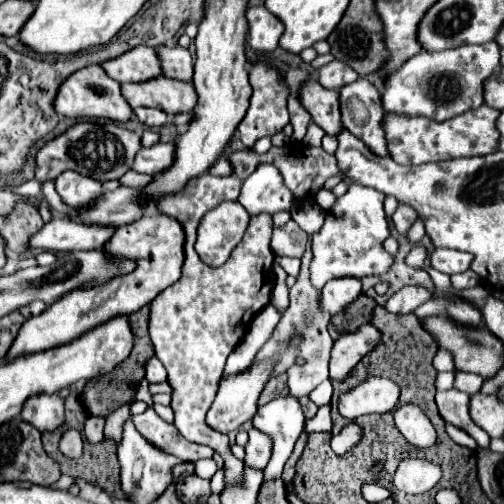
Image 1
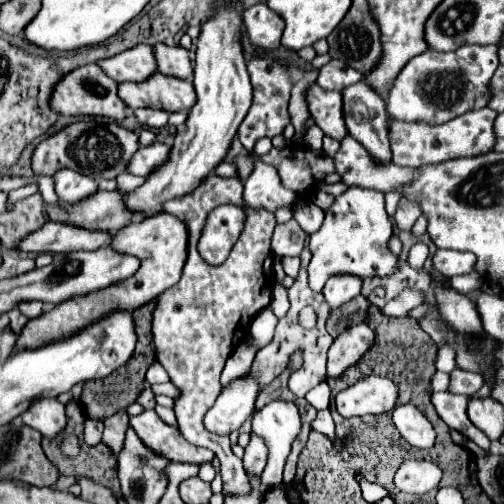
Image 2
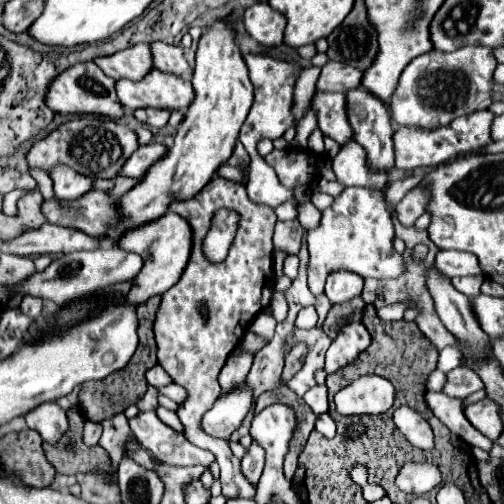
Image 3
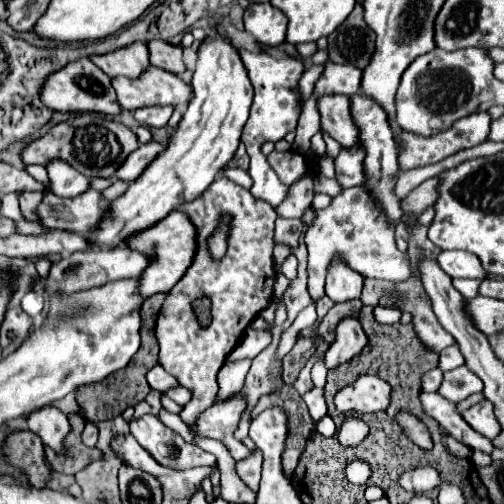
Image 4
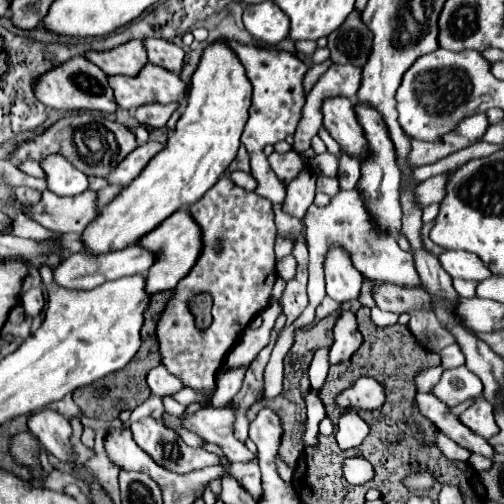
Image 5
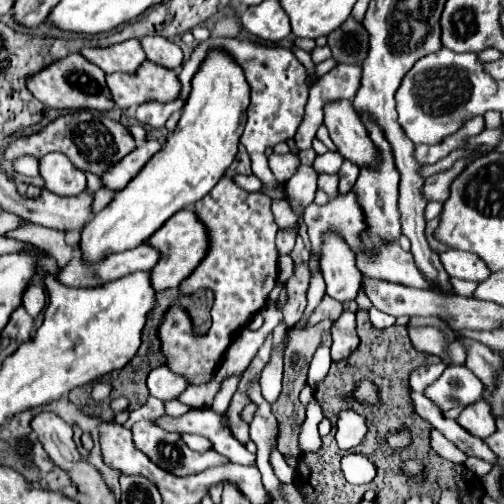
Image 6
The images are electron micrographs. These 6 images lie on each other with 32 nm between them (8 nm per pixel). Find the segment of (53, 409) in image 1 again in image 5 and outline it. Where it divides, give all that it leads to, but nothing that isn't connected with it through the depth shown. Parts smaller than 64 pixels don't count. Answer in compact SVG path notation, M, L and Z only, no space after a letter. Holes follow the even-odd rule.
M44 408L40 412L30 414L28 418L28 430L38 436L38 440L42 442L42 446L52 452L58 460L68 462L72 460L72 446L68 442L72 428L70 422L56 410Z

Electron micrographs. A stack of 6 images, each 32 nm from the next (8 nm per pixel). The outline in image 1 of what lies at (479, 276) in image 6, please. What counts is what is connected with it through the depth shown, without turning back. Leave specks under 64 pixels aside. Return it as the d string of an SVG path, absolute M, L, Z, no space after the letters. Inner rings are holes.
M436 248L430 254L430 262L432 268L444 272L444 274L458 274L470 268L472 256L468 252L460 252L460 250L450 250L450 248Z

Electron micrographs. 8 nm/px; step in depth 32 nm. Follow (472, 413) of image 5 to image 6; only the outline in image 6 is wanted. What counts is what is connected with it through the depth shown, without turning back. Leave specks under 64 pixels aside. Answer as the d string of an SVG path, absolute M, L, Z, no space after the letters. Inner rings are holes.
M484 398L466 406L464 412L458 416L458 422L462 424L462 428L466 428L468 432L472 432L474 436L480 436L480 438L488 438L496 432L492 408L488 402L484 402Z

